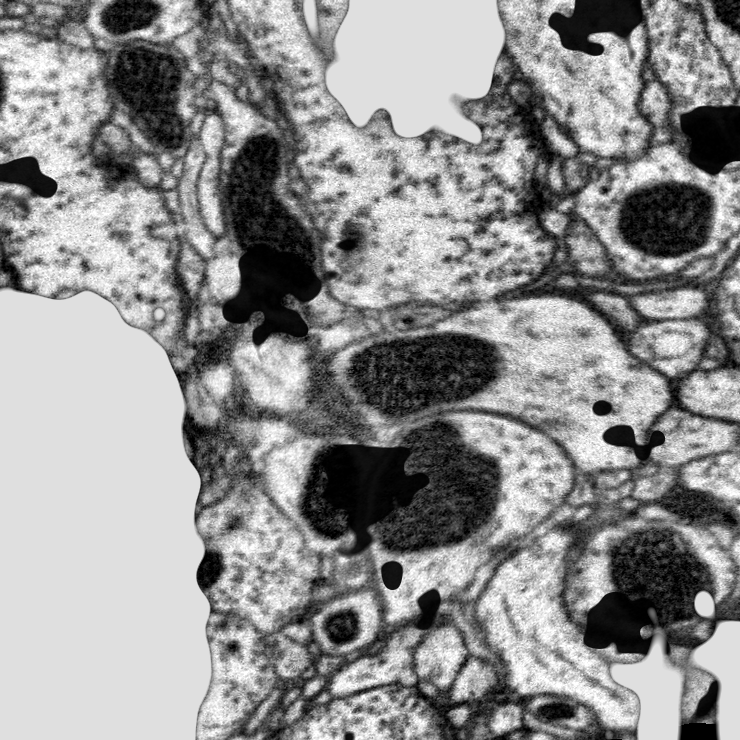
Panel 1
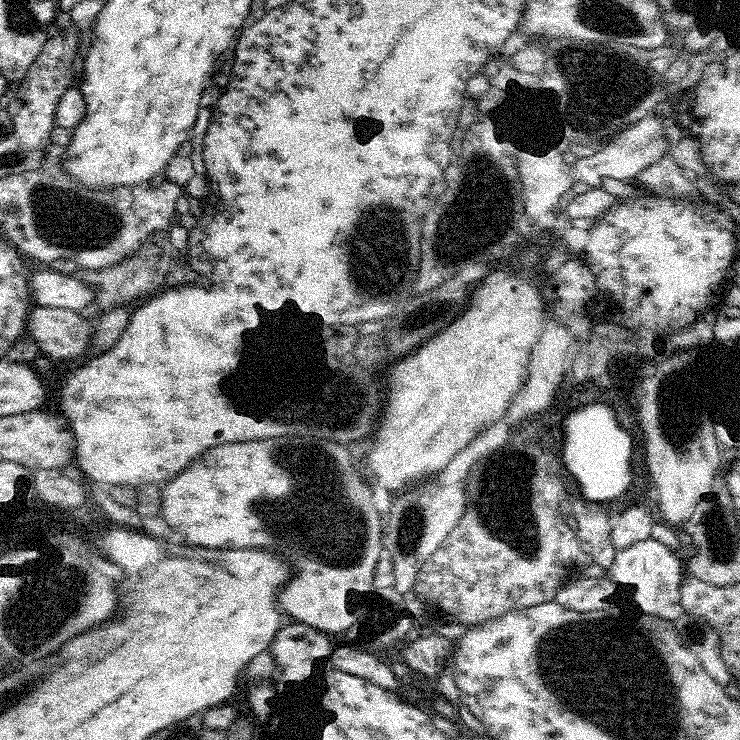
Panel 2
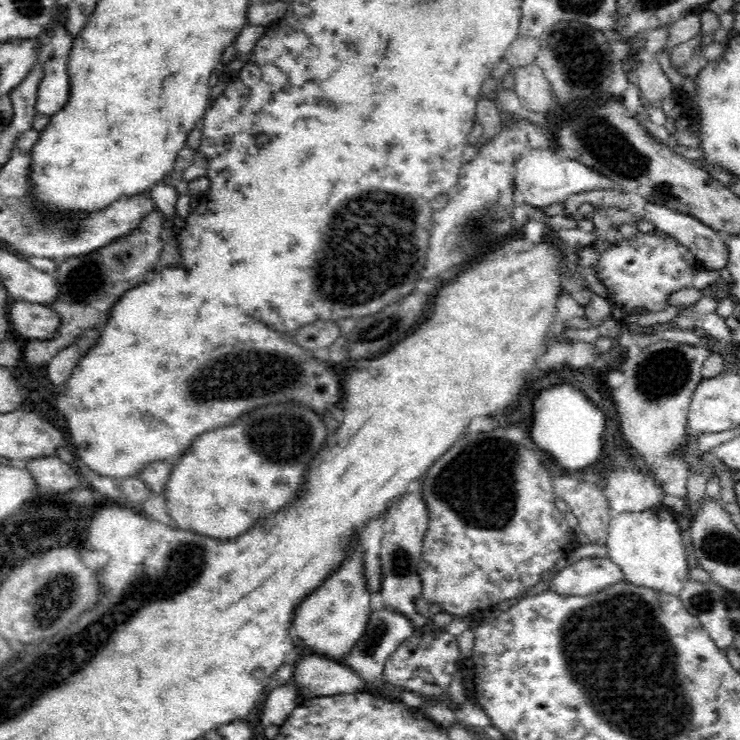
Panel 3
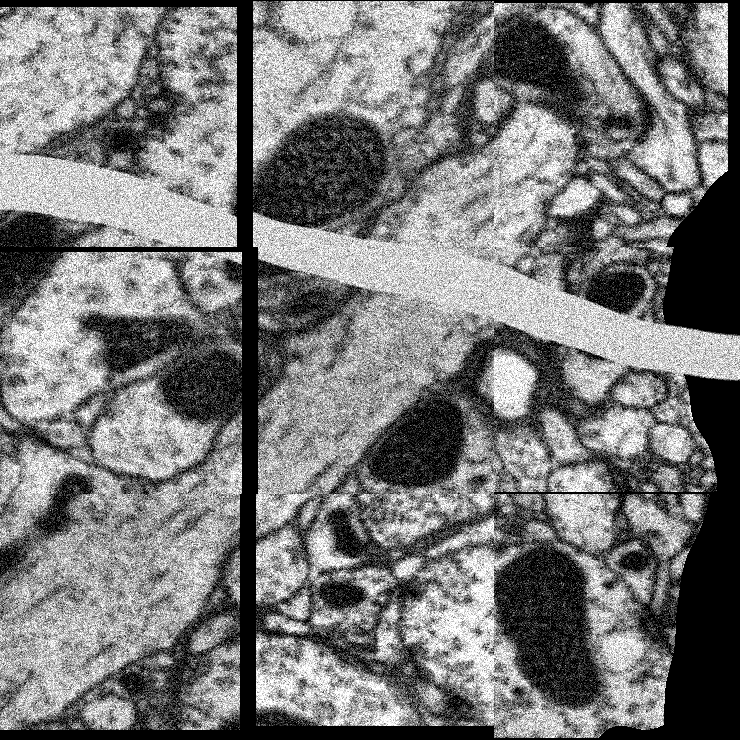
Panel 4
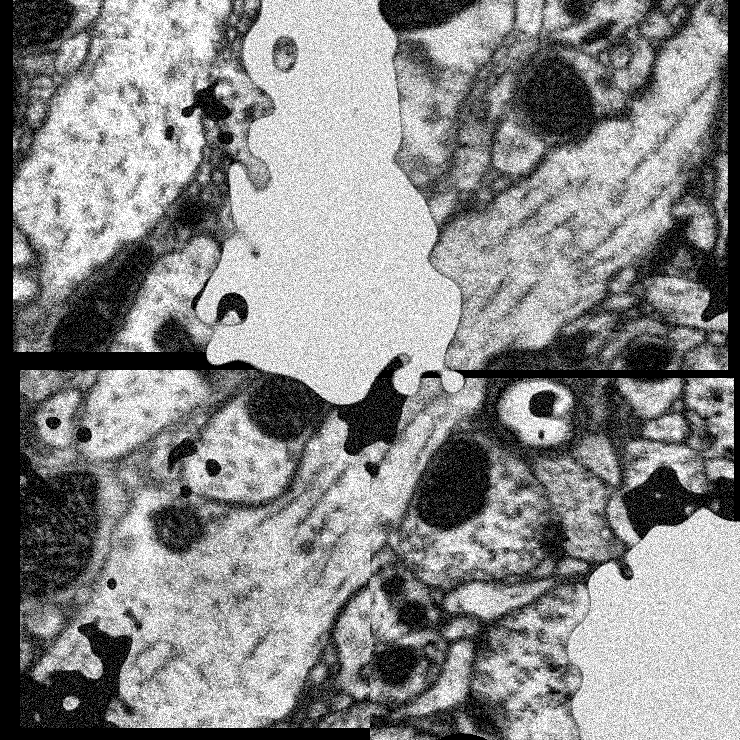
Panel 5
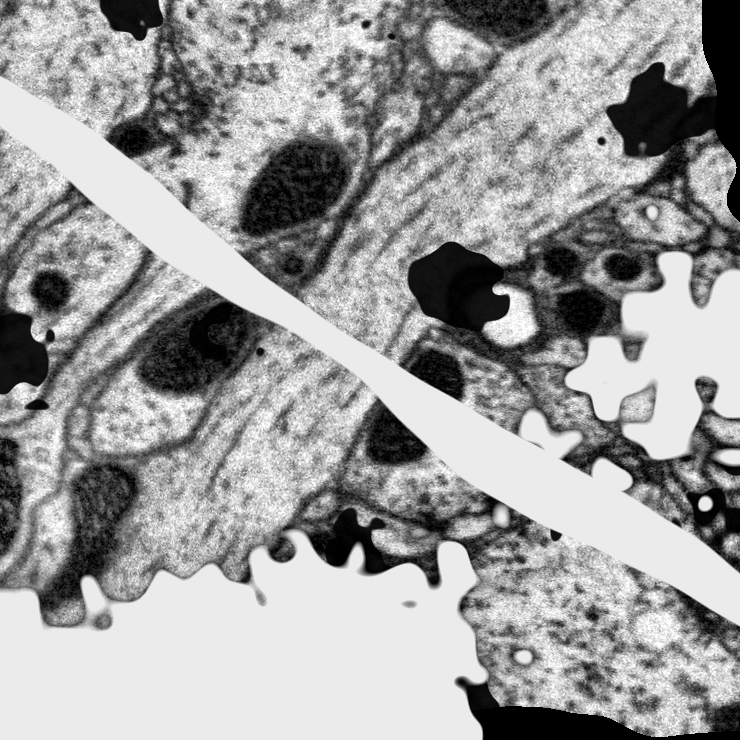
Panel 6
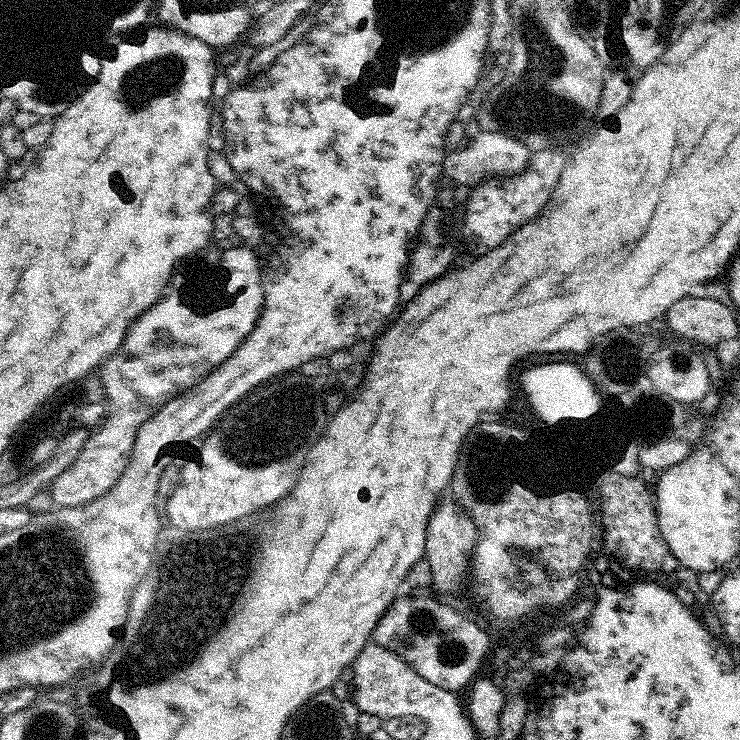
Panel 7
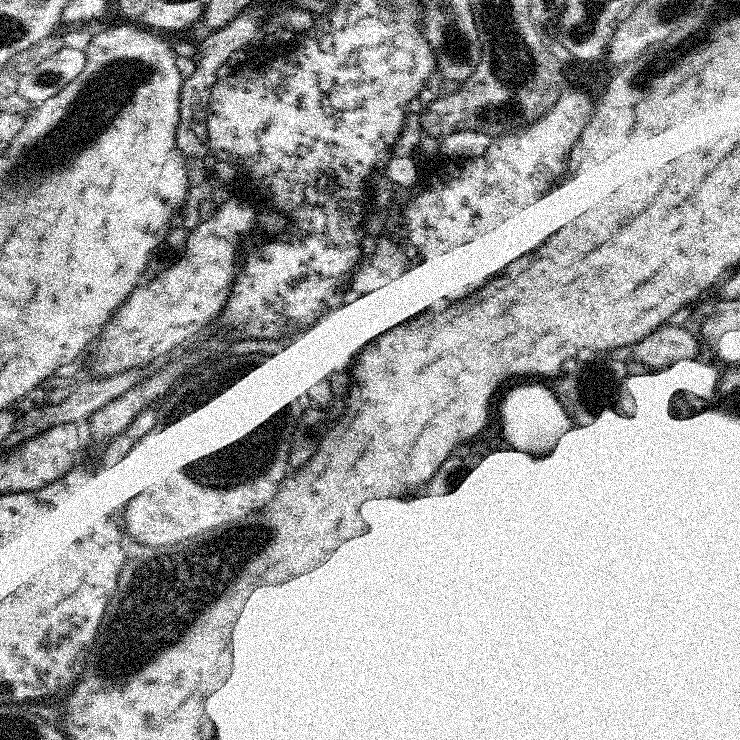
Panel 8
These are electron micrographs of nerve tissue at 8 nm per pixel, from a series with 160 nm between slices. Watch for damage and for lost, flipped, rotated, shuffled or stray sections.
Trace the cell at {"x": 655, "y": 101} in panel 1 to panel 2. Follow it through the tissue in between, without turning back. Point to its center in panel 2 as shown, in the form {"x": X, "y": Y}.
{"x": 72, "y": 109}

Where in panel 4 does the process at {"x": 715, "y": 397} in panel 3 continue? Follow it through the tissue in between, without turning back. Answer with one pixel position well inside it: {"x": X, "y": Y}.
{"x": 640, "y": 390}

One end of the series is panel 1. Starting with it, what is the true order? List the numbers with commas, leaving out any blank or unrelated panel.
1, 2, 3, 4, 5, 6, 7, 8

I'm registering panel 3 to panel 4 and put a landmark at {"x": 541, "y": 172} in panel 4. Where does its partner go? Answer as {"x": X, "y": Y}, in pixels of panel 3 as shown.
{"x": 596, "y": 243}

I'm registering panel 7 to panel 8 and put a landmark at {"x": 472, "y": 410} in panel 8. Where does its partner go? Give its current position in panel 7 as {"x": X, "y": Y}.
{"x": 489, "y": 371}

